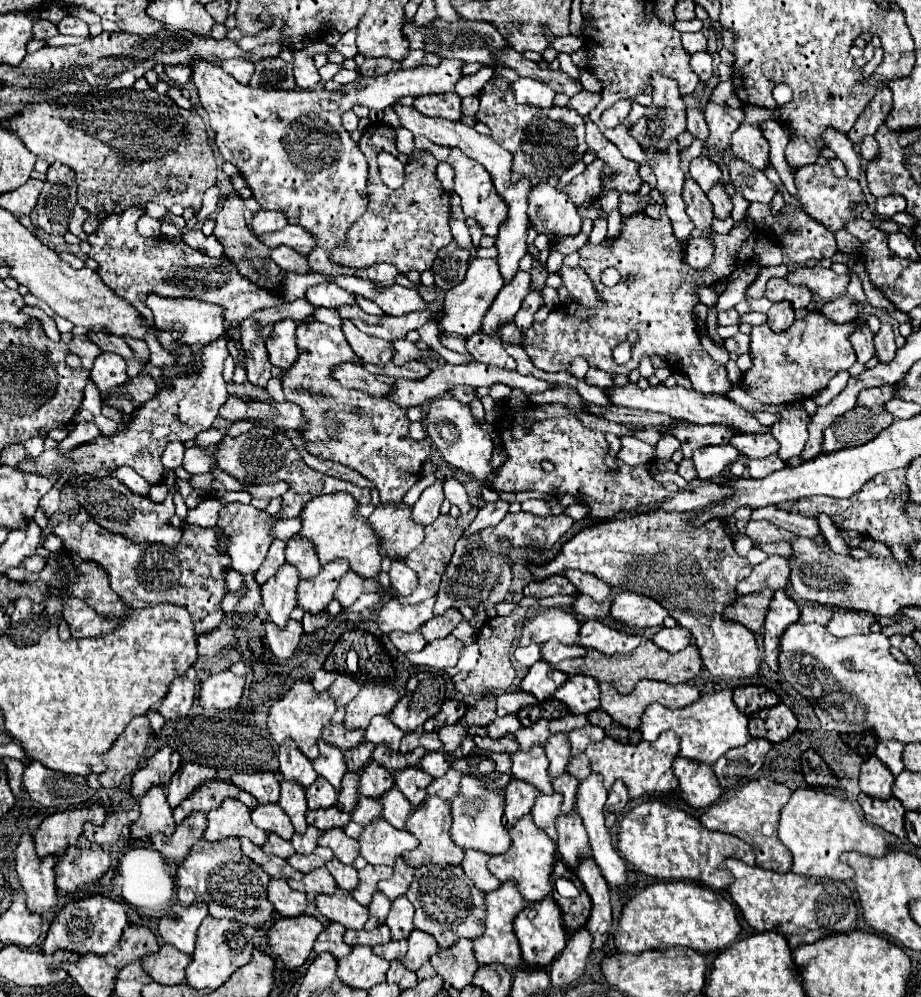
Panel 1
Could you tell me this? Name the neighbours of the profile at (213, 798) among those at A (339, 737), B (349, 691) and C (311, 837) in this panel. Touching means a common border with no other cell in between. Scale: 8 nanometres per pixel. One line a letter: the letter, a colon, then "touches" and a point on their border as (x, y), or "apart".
A: apart
B: apart
C: apart

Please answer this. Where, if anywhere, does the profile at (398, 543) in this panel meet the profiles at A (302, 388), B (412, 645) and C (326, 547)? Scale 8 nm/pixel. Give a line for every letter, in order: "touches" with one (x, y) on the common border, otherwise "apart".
A: touches (390, 503)
B: apart
C: touches (375, 537)

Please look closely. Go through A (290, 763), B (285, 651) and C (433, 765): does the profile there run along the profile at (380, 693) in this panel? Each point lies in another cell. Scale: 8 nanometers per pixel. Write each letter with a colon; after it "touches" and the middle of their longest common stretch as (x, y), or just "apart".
A: apart
B: apart
C: apart

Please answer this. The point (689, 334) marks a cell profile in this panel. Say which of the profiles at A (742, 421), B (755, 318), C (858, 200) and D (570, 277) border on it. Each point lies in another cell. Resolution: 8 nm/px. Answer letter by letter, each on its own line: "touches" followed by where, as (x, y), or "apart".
A: touches (708, 393)
B: apart
C: touches (816, 220)
D: touches (591, 282)

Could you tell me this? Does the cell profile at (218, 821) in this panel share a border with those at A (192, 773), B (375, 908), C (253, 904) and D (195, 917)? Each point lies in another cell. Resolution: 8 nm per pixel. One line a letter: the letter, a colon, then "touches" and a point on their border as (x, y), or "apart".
A: apart
B: apart
C: touches (221, 839)
D: apart

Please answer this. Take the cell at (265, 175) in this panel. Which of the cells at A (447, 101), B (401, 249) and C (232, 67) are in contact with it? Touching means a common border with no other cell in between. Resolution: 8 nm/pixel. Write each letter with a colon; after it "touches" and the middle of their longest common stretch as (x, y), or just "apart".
A: touches (435, 94)
B: touches (349, 227)
C: touches (233, 77)

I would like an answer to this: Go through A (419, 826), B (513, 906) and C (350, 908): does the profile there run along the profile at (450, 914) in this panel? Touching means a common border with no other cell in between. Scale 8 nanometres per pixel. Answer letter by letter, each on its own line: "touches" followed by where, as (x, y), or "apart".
A: touches (438, 864)
B: touches (484, 918)
C: apart

